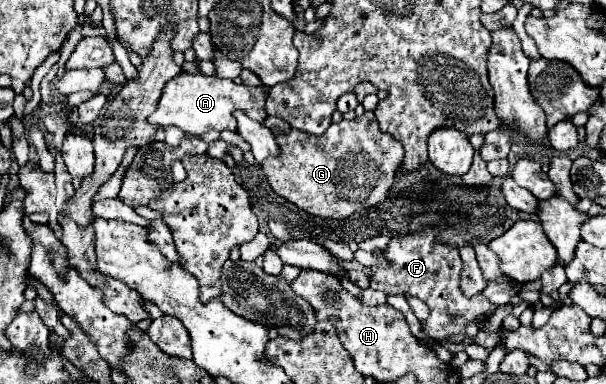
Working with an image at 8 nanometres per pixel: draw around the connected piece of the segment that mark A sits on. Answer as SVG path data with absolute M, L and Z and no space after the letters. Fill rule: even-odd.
M181 73L175 79L167 81L161 93L161 99L157 103L157 109L147 117L151 125L161 125L161 127L179 127L185 133L193 135L203 135L207 131L223 131L231 129L235 131L237 123L233 119L233 111L241 107L251 119L263 121L267 117L265 113L265 93L267 87L245 87L237 85L229 79L217 79L217 77L205 77L205 75L191 75L191 73Z

